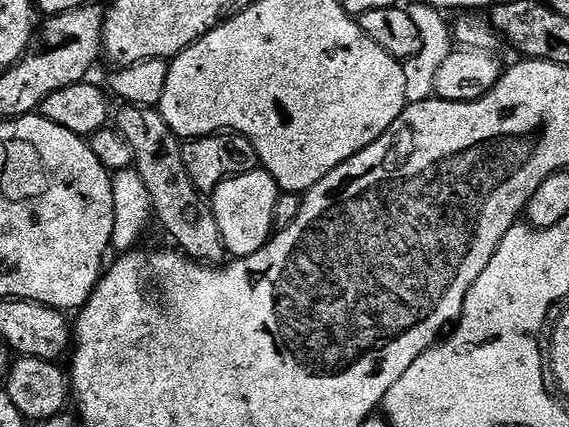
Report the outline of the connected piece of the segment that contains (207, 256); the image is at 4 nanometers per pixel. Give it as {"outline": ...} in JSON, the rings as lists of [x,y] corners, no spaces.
{"outline":[[[141,105],[121,106],[122,110],[117,110],[116,128],[118,132],[123,133],[128,139],[128,144],[132,147],[132,155],[134,156],[133,168],[138,171],[140,179],[144,181],[144,186],[148,189],[150,196],[150,208],[156,221],[166,228],[166,233],[175,241],[173,244],[177,246],[181,252],[185,253],[191,261],[205,263],[207,265],[219,266],[227,260],[226,245],[222,242],[220,235],[220,227],[214,218],[213,208],[204,202],[203,194],[198,192],[198,188],[192,183],[192,179],[188,175],[188,167],[184,167],[184,155],[182,154],[183,142],[178,141],[178,137],[173,133],[171,122],[162,118],[161,112],[154,107],[143,107]]]}

